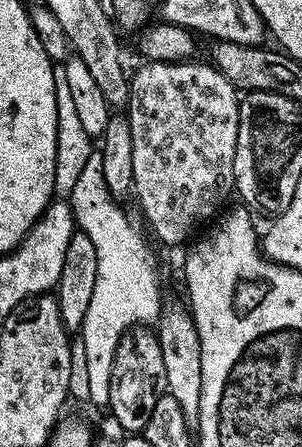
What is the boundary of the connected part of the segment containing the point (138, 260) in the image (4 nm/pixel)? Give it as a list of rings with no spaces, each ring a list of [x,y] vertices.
[[[92,153],[68,196],[75,224],[96,245],[96,290],[92,293],[80,338],[82,355],[86,358],[86,391],[91,401],[102,409],[110,406],[112,365],[122,336],[139,325],[153,324],[163,314],[162,287],[158,284],[154,255],[130,224],[129,217],[118,208],[121,207],[119,200],[108,193],[108,185],[104,183],[105,161],[102,155]]]

